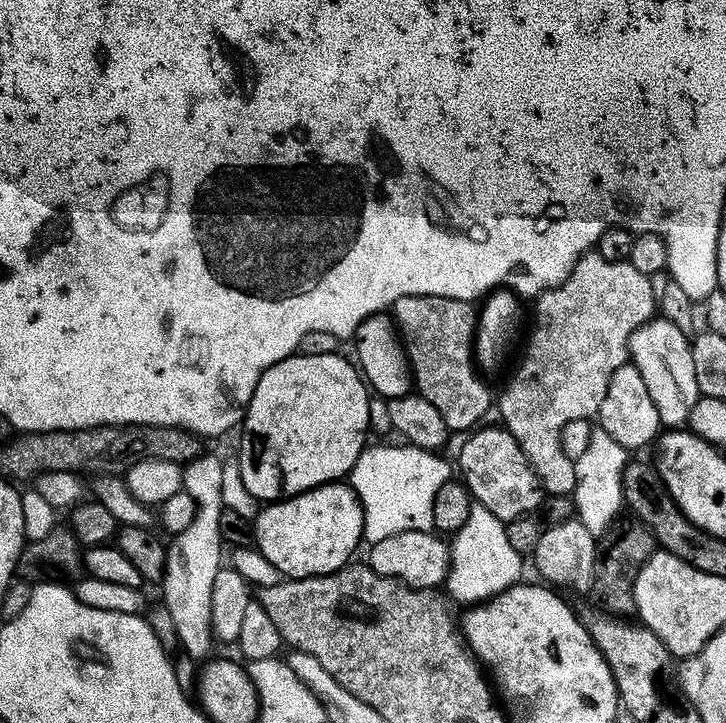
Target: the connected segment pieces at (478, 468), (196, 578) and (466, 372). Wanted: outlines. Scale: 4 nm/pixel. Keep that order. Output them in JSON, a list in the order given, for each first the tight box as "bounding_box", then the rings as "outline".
[{"bounding_box":[458,426,546,522],"outline":[[[503,426],[477,427],[469,435],[466,446],[463,447],[461,456],[458,459],[458,465],[460,465],[461,472],[459,472],[459,475],[462,477],[465,486],[468,487],[469,492],[471,492],[473,501],[486,506],[486,510],[490,514],[494,514],[494,518],[499,520],[507,522],[516,520],[520,516],[535,513],[545,499],[546,493],[540,487],[538,474],[534,474],[526,454],[522,454],[522,446],[518,446],[514,434],[510,434],[507,428]]]},{"bounding_box":[162,452,223,662],"outline":[[[202,452],[183,467],[181,487],[195,500],[194,520],[186,530],[175,533],[173,544],[167,545],[168,561],[162,581],[164,608],[176,627],[176,636],[184,652],[192,660],[204,662],[213,655],[212,619],[210,618],[210,594],[214,588],[214,574],[222,566],[220,560],[220,520],[222,505],[223,459],[208,452]]]},{"bounding_box":[390,296,494,431],"outline":[[[403,296],[392,304],[390,315],[408,353],[415,391],[442,414],[442,422],[451,431],[475,429],[494,404],[493,393],[488,393],[474,359],[477,309],[458,298]]]}]

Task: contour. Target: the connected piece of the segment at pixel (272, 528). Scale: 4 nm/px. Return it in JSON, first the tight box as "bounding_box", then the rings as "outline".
{"bounding_box":[254,482,364,580],"outline":[[[333,482],[330,484],[321,484],[318,488],[312,488],[308,492],[299,492],[297,496],[290,496],[283,500],[277,500],[269,503],[267,506],[261,507],[254,519],[254,544],[260,553],[264,555],[270,563],[279,570],[284,578],[291,578],[294,580],[301,580],[307,576],[325,576],[331,572],[336,572],[338,569],[344,567],[353,559],[352,556],[356,552],[356,547],[362,544],[362,537],[364,534],[364,516],[363,510],[360,506],[360,500],[356,493],[352,490],[347,483]]]}

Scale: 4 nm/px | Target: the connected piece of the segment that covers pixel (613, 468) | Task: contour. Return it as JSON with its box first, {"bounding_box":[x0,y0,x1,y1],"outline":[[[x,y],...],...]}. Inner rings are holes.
{"bounding_box":[574,427,630,537],"outline":[[[593,427],[590,442],[582,458],[576,462],[576,490],[574,493],[574,516],[582,522],[594,537],[603,537],[605,530],[621,515],[624,504],[622,474],[630,459],[629,449],[618,446],[606,430]],[[621,508],[621,512],[620,512]]]}

